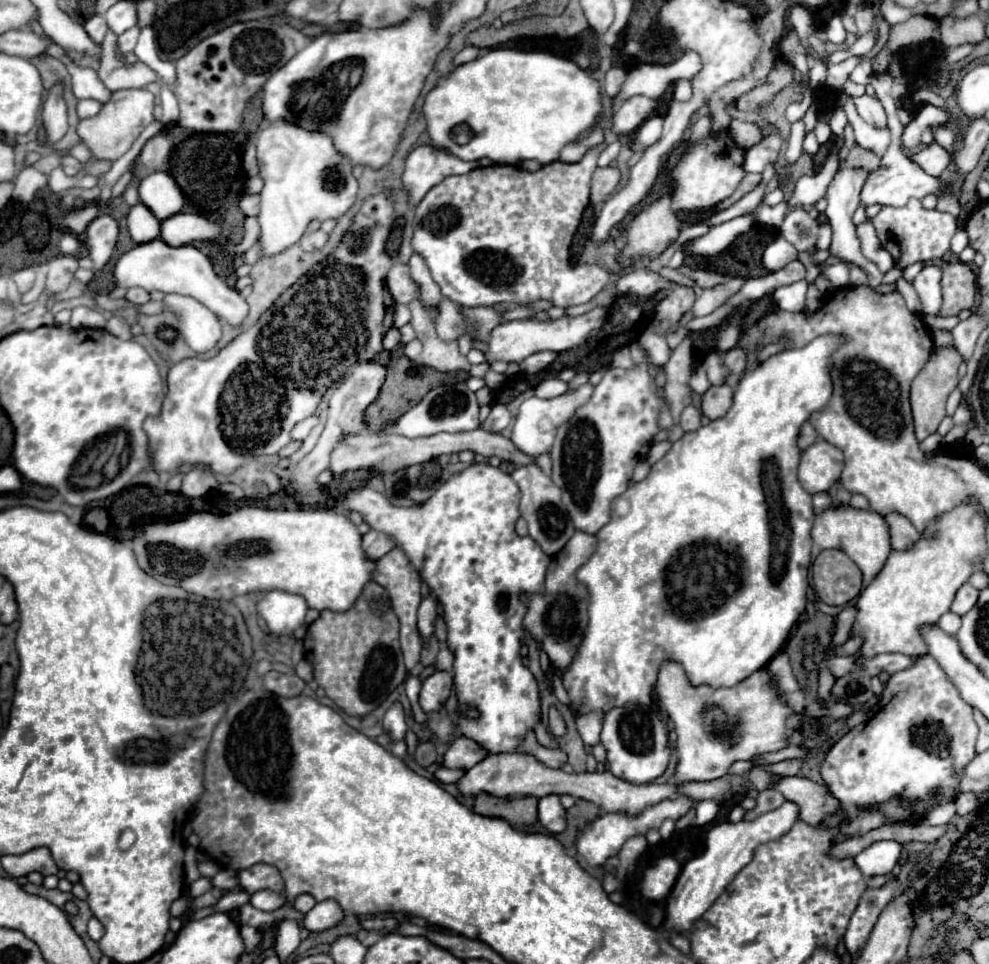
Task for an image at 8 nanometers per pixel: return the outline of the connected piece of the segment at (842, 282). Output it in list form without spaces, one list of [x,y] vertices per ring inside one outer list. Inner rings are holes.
[[[837,262],[837,264],[827,266],[823,274],[831,280],[835,288],[845,288],[849,284],[849,268],[851,268],[849,262]]]

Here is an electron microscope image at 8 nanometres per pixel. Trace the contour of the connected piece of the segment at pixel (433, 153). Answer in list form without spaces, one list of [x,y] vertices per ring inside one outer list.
[[[417,146],[409,154],[405,172],[401,176],[401,182],[409,194],[409,204],[417,206],[417,202],[421,202],[421,198],[443,178],[451,174],[467,174],[477,166],[479,162],[465,162],[433,146]]]

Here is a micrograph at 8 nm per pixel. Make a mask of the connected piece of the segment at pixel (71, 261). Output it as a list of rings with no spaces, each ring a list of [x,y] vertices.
[[[57,256],[47,262],[47,280],[45,290],[49,294],[59,294],[67,290],[67,286],[73,280],[73,274],[77,270],[77,258],[75,256]]]

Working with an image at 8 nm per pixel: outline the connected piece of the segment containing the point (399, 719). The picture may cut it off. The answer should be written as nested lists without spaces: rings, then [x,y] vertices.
[[[399,702],[391,704],[389,710],[385,712],[385,716],[383,716],[383,728],[389,732],[389,736],[391,736],[393,742],[405,738],[405,732],[407,732],[405,710],[403,710],[403,706]]]

